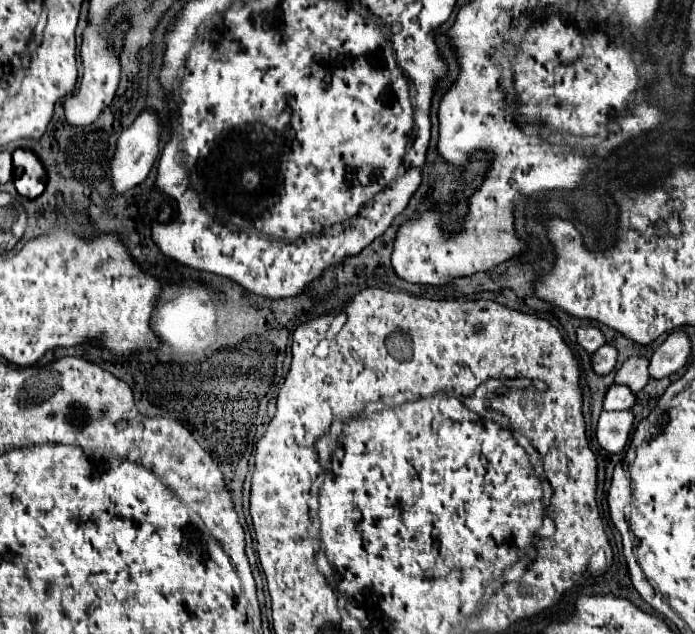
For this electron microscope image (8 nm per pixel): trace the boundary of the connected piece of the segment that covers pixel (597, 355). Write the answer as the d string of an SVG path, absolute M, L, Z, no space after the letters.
M603 345L591 355L591 367L597 375L607 375L617 361L617 349L611 345Z

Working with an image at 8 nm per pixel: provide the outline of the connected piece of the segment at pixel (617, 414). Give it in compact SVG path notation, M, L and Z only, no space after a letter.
M603 411L597 423L597 443L607 453L621 453L629 441L629 431L633 427L631 411Z

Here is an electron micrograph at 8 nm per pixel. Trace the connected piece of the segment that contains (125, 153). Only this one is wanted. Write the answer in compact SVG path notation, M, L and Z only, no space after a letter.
M145 109L135 121L133 125L129 125L127 129L121 131L115 153L111 157L111 197L123 195L127 189L139 185L151 171L157 155L159 155L159 133L161 133L161 123L157 119L157 115L153 115L151 109Z

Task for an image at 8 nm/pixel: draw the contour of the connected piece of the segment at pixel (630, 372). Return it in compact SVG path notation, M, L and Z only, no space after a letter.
M629 357L621 365L621 369L615 373L615 383L627 385L633 393L639 393L649 383L647 365L649 365L649 361L643 357Z

